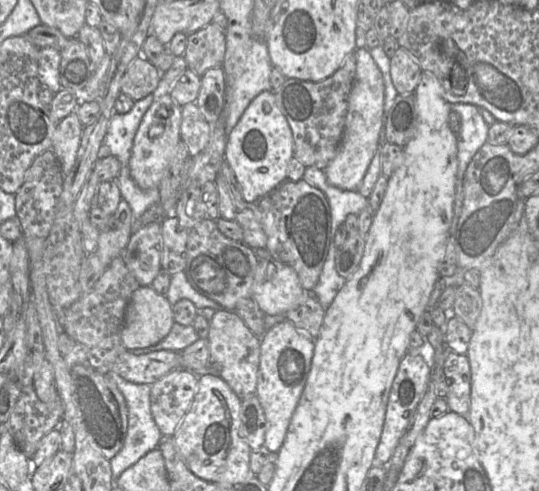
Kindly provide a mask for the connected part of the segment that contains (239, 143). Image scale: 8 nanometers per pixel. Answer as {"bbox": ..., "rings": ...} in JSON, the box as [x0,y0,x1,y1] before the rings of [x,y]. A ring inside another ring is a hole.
{"bbox":[225,90,293,203],"rings":[[[265,90],[251,101],[227,136],[225,161],[241,186],[244,200],[255,203],[285,181],[293,156],[290,125],[277,105],[274,91]]]}

